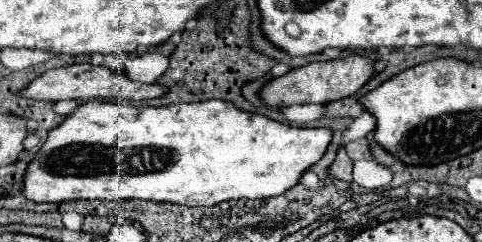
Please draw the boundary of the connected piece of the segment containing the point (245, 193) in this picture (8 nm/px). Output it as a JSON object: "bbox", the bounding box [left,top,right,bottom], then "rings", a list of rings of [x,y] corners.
{"bbox":[25,99,333,207],"rings":[[[211,99],[211,101],[201,101],[201,103],[179,103],[179,105],[167,105],[167,107],[135,107],[135,105],[127,105],[127,103],[117,103],[117,101],[89,101],[79,105],[79,109],[75,109],[71,115],[65,117],[65,121],[53,129],[45,141],[45,145],[41,147],[41,151],[35,155],[35,159],[29,163],[27,173],[25,173],[25,197],[33,199],[37,203],[63,203],[63,201],[71,201],[71,199],[115,199],[115,201],[123,201],[123,199],[147,199],[147,201],[157,201],[157,203],[175,203],[175,205],[187,205],[187,207],[195,207],[195,205],[217,205],[221,201],[229,201],[229,199],[259,199],[259,197],[273,197],[273,195],[281,195],[283,191],[295,187],[299,183],[299,179],[303,177],[305,171],[309,171],[325,153],[327,147],[333,139],[333,131],[329,127],[291,127],[279,121],[273,121],[265,115],[255,115],[255,113],[247,113],[237,109],[233,103],[229,101],[221,101],[221,99]]]}

